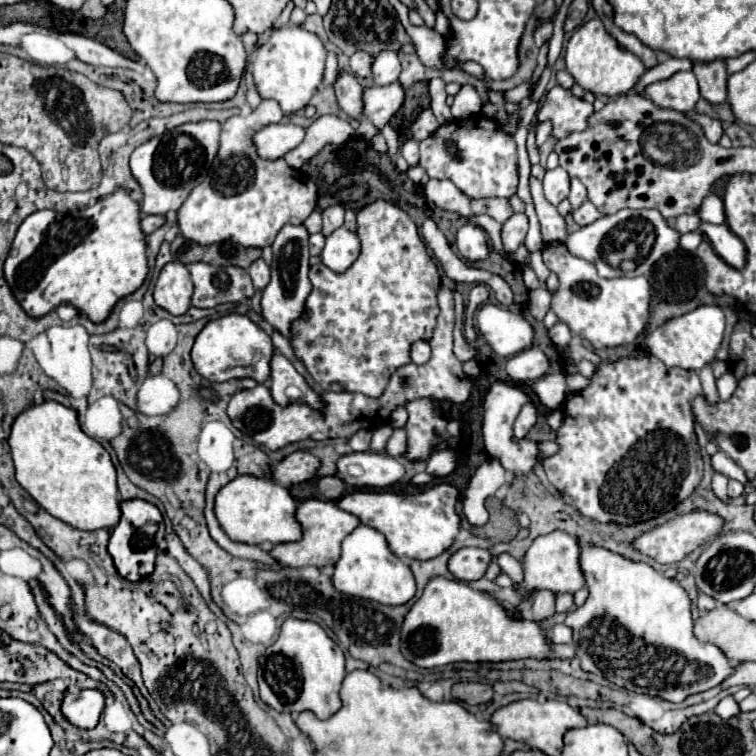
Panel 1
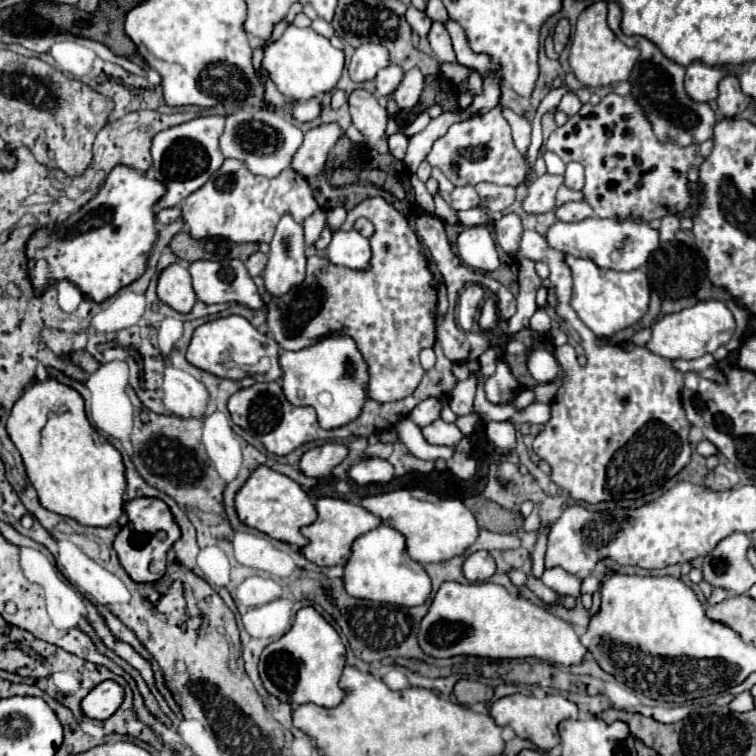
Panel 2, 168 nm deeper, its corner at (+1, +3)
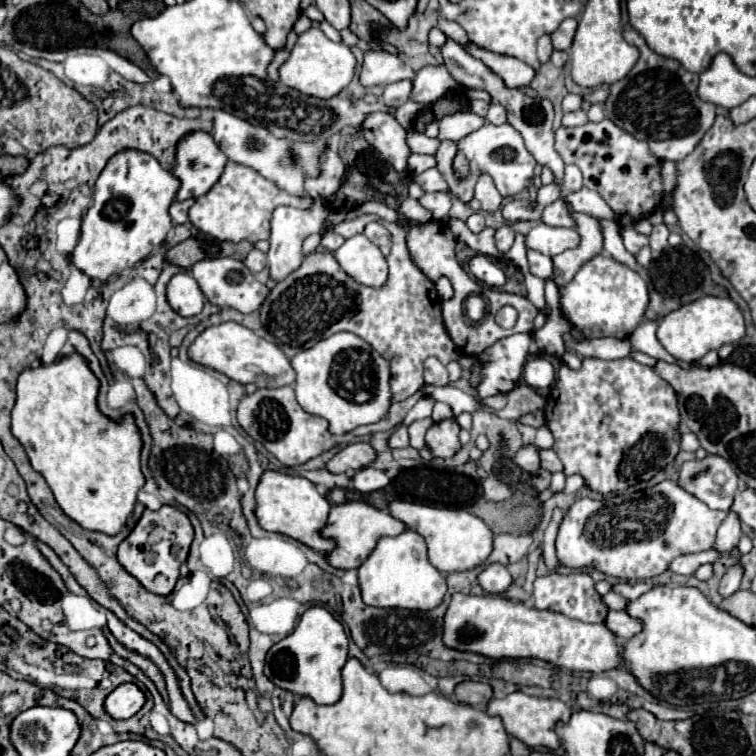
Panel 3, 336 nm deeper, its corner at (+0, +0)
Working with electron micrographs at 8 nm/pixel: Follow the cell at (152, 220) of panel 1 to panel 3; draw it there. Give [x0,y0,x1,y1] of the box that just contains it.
[169,200,193,224]

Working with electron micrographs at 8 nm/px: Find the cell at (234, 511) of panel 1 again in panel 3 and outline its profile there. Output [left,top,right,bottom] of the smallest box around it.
[255,470,333,554]

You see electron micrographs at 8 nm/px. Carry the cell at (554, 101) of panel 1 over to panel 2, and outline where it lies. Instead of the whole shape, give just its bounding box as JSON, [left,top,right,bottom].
[558,91,582,115]

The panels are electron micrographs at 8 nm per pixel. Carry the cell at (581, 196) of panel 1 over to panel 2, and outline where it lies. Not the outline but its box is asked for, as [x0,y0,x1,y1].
[564,163,584,191]

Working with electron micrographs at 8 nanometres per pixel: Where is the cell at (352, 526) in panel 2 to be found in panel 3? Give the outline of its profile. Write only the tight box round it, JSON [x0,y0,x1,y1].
[321,502,405,570]

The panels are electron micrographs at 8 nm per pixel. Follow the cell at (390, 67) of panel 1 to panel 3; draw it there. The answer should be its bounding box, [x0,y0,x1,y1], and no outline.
[381,80,411,106]

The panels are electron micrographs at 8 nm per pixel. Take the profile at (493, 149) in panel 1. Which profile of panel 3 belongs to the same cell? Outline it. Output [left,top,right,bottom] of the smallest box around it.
[435,122,535,202]

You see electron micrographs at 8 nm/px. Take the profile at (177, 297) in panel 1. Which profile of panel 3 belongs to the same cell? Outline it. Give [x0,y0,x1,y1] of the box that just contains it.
[167,272,205,316]

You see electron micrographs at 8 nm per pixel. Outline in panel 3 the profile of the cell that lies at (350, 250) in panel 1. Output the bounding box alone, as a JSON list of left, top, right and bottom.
[333,234,387,288]

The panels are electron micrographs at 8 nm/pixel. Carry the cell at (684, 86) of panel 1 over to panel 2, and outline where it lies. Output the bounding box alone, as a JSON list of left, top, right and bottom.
[686,61,736,101]

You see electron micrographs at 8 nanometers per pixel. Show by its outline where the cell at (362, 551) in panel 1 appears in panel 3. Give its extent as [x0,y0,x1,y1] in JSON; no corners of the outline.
[357,530,447,610]

